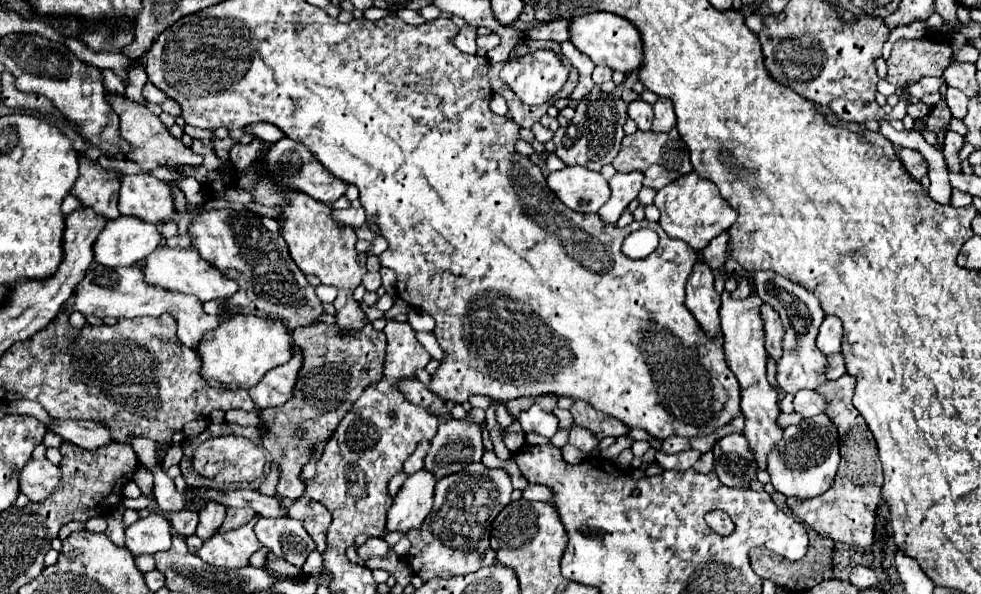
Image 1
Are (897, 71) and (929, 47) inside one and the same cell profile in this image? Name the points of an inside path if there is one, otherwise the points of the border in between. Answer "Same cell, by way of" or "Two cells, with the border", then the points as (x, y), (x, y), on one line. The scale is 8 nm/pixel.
Same cell, by way of (916, 61)

